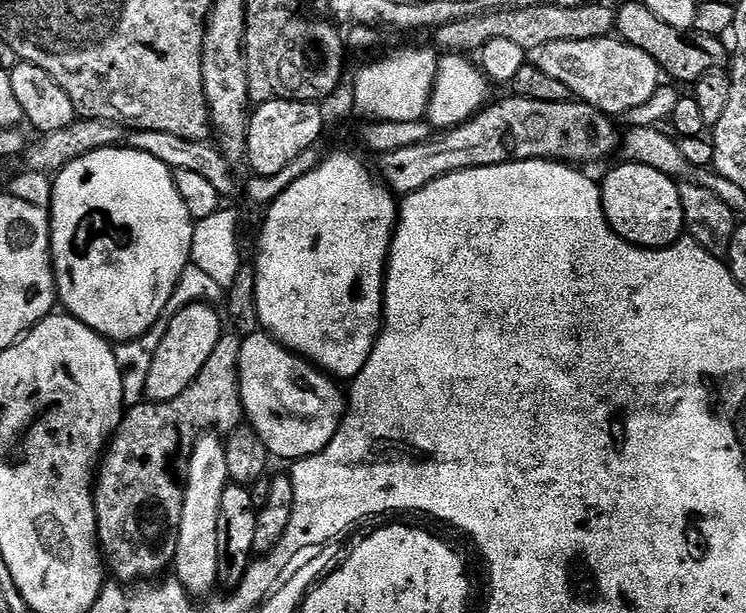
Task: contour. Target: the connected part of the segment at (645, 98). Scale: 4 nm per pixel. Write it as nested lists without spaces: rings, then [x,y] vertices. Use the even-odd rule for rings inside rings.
[[[612,36],[586,42],[550,42],[539,49],[538,56],[541,70],[564,83],[577,101],[594,106],[613,118],[650,103],[662,81],[660,68],[650,54]]]

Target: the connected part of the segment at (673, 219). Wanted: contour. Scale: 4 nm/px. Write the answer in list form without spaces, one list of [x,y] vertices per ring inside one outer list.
[[[620,162],[599,190],[608,225],[637,248],[669,248],[685,235],[680,184],[673,177],[645,164]]]

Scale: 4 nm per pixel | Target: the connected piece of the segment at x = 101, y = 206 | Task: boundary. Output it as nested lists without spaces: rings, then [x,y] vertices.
[[[127,146],[99,148],[87,152],[74,162],[70,162],[62,171],[55,173],[52,184],[52,208],[50,207],[50,227],[52,230],[52,273],[56,275],[56,294],[59,303],[64,304],[63,311],[73,316],[78,322],[90,326],[109,342],[133,340],[151,330],[160,316],[164,315],[166,304],[170,302],[175,287],[178,286],[182,272],[186,270],[192,258],[192,239],[196,229],[194,221],[182,202],[182,194],[178,194],[178,186],[173,169],[167,168],[158,158],[150,158],[150,154],[139,152]]]

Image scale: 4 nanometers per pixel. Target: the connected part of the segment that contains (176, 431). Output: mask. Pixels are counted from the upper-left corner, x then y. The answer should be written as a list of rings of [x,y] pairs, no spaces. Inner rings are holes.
[[[221,334],[218,346],[214,346],[206,366],[198,370],[198,378],[170,402],[145,402],[131,405],[125,411],[123,420],[116,427],[111,441],[103,453],[98,475],[94,480],[96,497],[96,535],[100,538],[100,551],[107,571],[112,572],[120,582],[148,582],[173,567],[178,546],[178,526],[182,516],[184,489],[172,473],[172,463],[180,451],[191,449],[196,439],[205,430],[229,434],[240,427],[245,419],[244,407],[240,401],[240,375],[238,358],[242,354],[241,337],[236,334]]]

